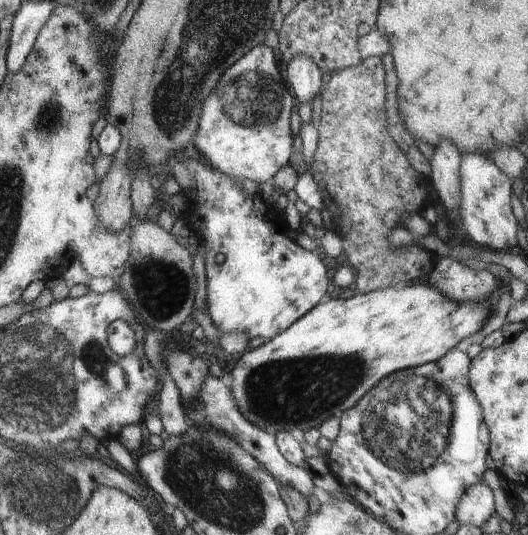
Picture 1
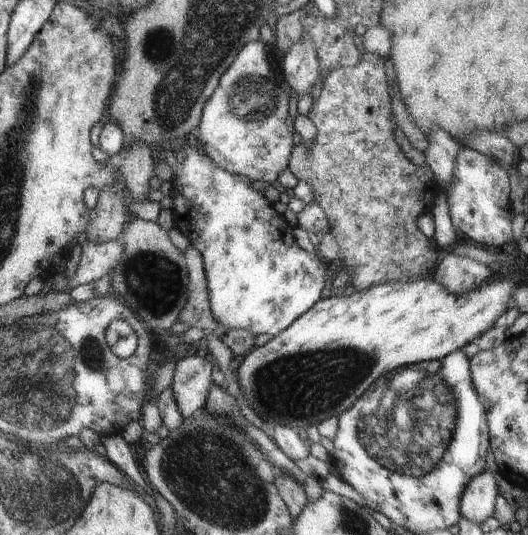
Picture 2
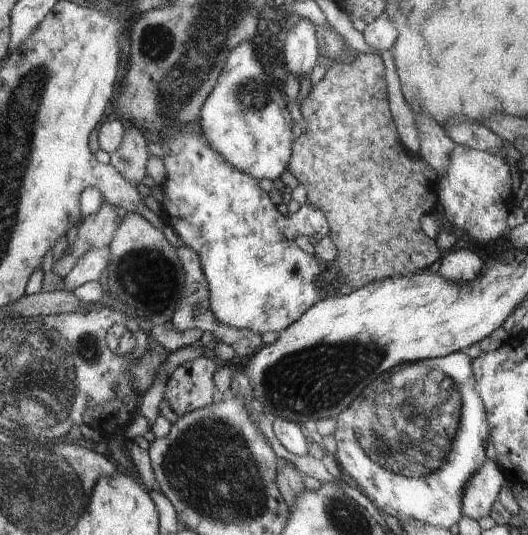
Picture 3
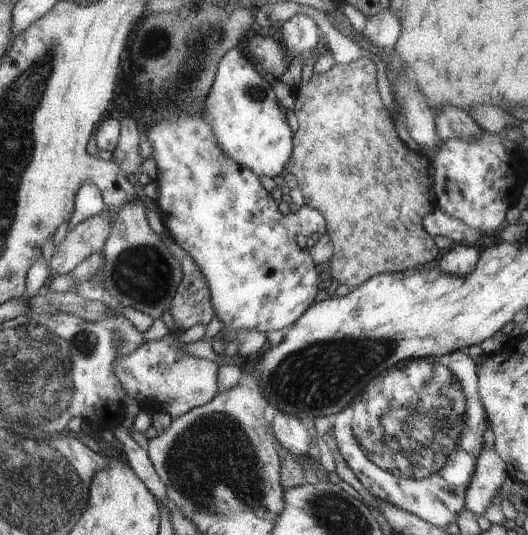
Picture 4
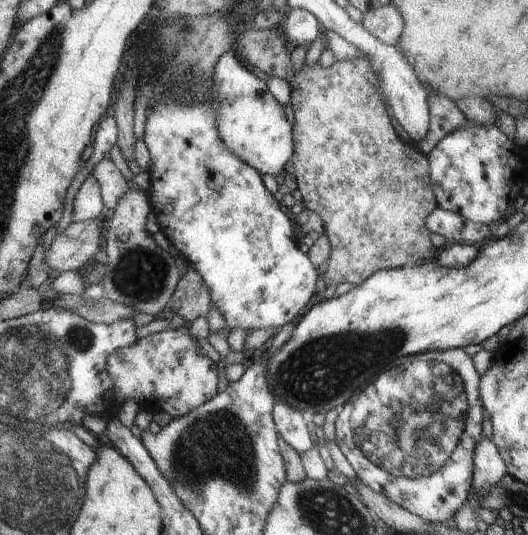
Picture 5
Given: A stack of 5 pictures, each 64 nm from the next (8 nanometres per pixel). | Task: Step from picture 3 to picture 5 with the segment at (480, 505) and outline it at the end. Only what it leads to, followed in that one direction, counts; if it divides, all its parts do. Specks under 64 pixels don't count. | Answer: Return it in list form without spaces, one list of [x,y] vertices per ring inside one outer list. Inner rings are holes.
[[[481,436],[473,450],[473,490],[491,488],[507,474],[507,466],[493,444],[493,440]]]

